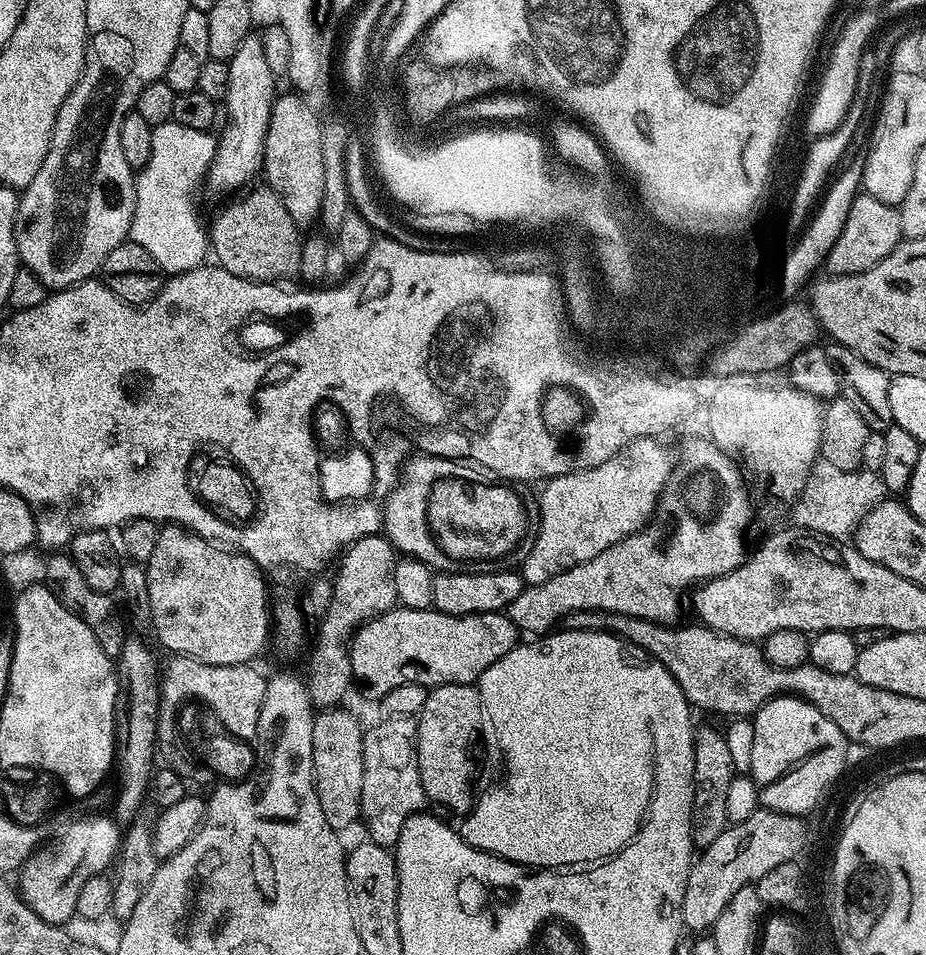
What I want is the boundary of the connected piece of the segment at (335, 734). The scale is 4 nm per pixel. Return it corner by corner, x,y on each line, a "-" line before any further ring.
337,706
321,711
319,715
312,721
312,778
316,786
316,793
318,794
318,802
322,806
322,814
326,814
326,822
330,822
330,826
337,830
348,828
352,823
361,819
360,814
360,799
362,798
362,770
364,769
364,732
362,731
362,724
355,720
348,712
343,712
343,707

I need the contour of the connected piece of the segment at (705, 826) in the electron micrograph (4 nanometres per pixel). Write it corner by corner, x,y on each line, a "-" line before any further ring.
704,724
692,733
694,742
694,782
692,783
692,843
697,849
707,848
718,834
729,827
726,814
726,798
730,794
730,782
738,768
732,765
732,748
728,740
716,728

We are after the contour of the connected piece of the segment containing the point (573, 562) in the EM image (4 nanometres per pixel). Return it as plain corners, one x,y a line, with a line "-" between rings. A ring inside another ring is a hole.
656,438
636,440
601,465
553,476
543,485
544,493
538,496
540,527
536,529
536,541
518,569
525,585
550,582
550,578
602,554
602,550
617,544
624,536
640,531
642,525
651,519
670,471
668,456
660,442

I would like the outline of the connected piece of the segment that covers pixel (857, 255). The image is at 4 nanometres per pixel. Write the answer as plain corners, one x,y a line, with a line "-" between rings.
867,194
857,195
856,201
850,206
850,214
846,214
846,226
842,226
842,234
838,234
838,242
828,251
826,270
828,276
849,276
870,270
890,250
900,243
904,231
900,221
899,207
878,202
878,198

